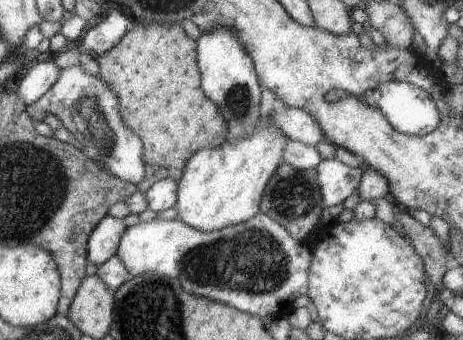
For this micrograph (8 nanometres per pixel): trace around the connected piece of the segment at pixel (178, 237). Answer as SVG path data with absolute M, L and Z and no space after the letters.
M258 213L243 223L236 223L218 231L202 232L184 224L179 219L139 223L129 226L120 238L116 255L129 272L129 279L145 273L167 276L179 280L181 288L195 296L205 296L231 308L259 316L288 316L294 311L293 302L309 292L309 269L312 252L306 242L296 240L291 234L272 220L267 214Z

